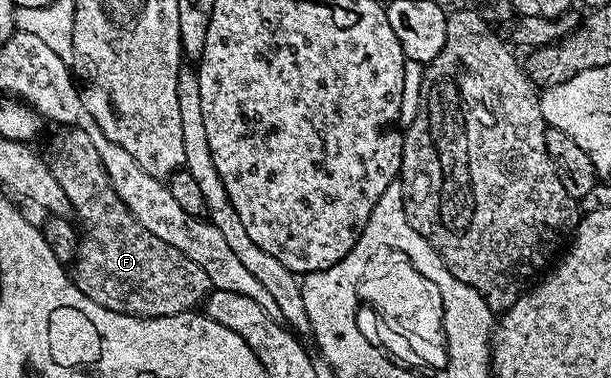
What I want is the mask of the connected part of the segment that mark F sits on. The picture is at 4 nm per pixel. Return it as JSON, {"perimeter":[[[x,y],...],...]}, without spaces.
{"perimeter":[[[78,126],[59,129],[59,134],[44,150],[44,157],[52,176],[60,180],[60,188],[64,188],[64,196],[68,196],[70,209],[77,225],[80,227],[78,258],[72,267],[75,284],[100,308],[119,310],[122,314],[131,314],[137,318],[176,318],[185,315],[193,306],[201,307],[205,303],[212,287],[208,280],[208,272],[200,268],[180,248],[160,240],[160,236],[152,236],[128,212],[128,208],[110,189],[109,182],[104,180],[100,152],[96,152],[96,144],[92,144],[92,136]]]}

